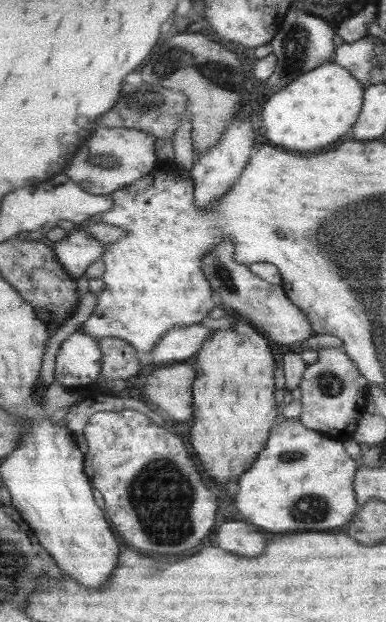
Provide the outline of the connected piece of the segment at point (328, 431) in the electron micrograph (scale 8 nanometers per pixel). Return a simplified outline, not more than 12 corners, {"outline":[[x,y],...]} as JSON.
{"outline":[[337,347],[303,370],[299,421],[341,443],[367,386]]}

